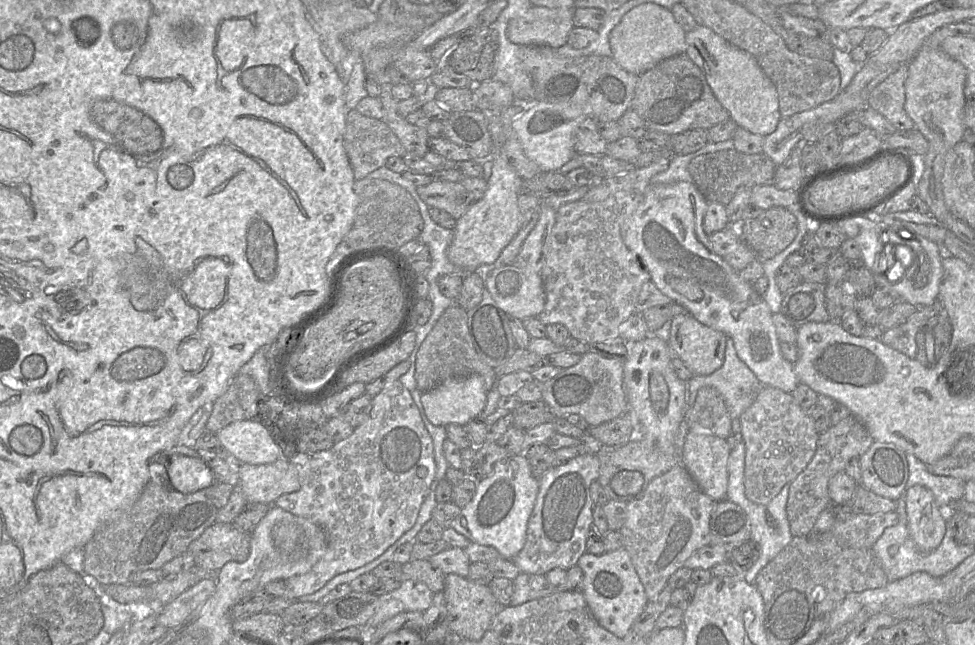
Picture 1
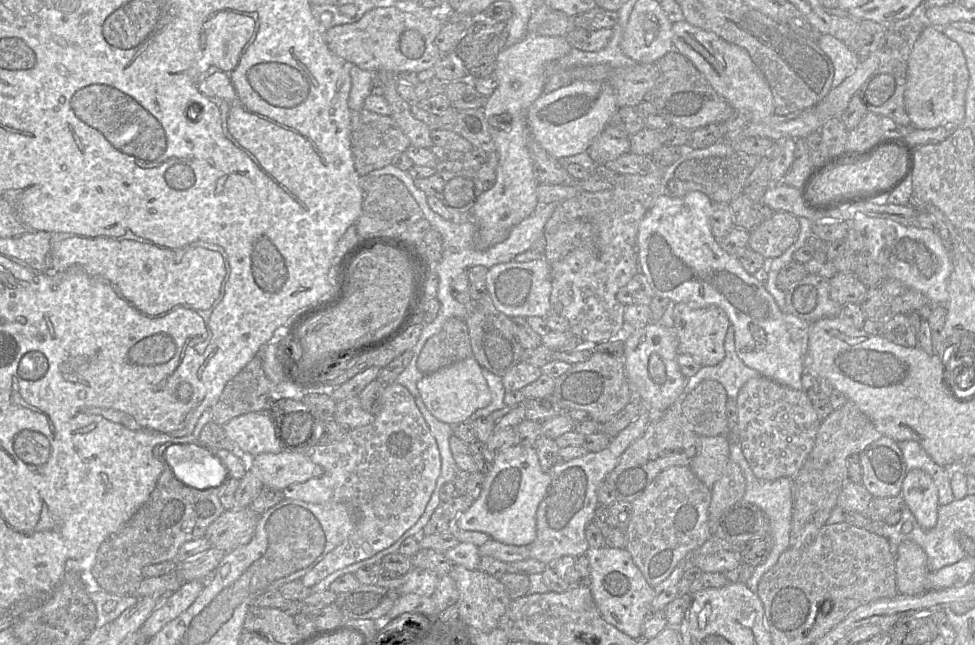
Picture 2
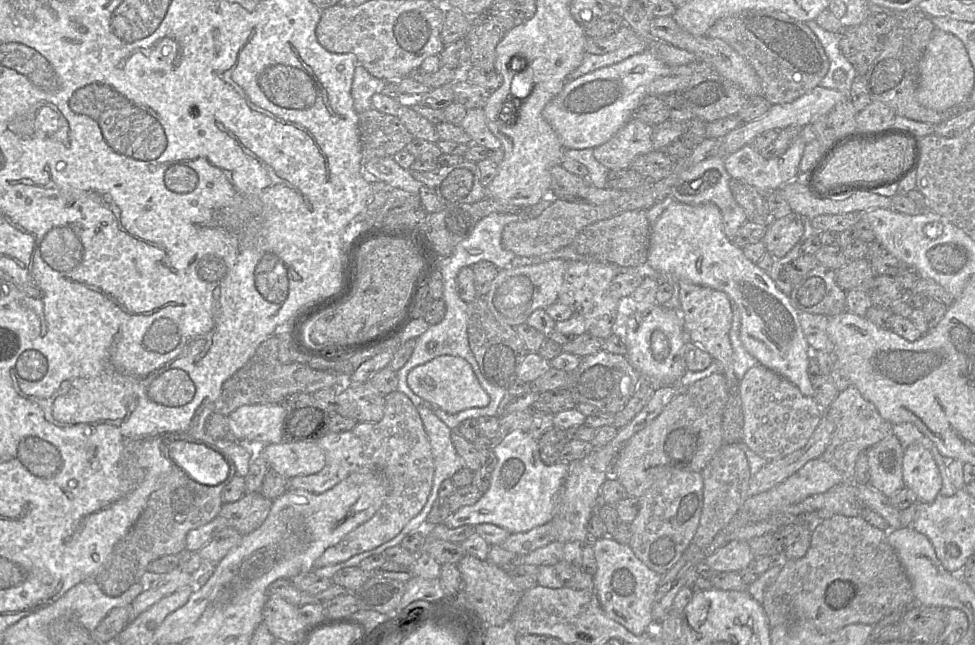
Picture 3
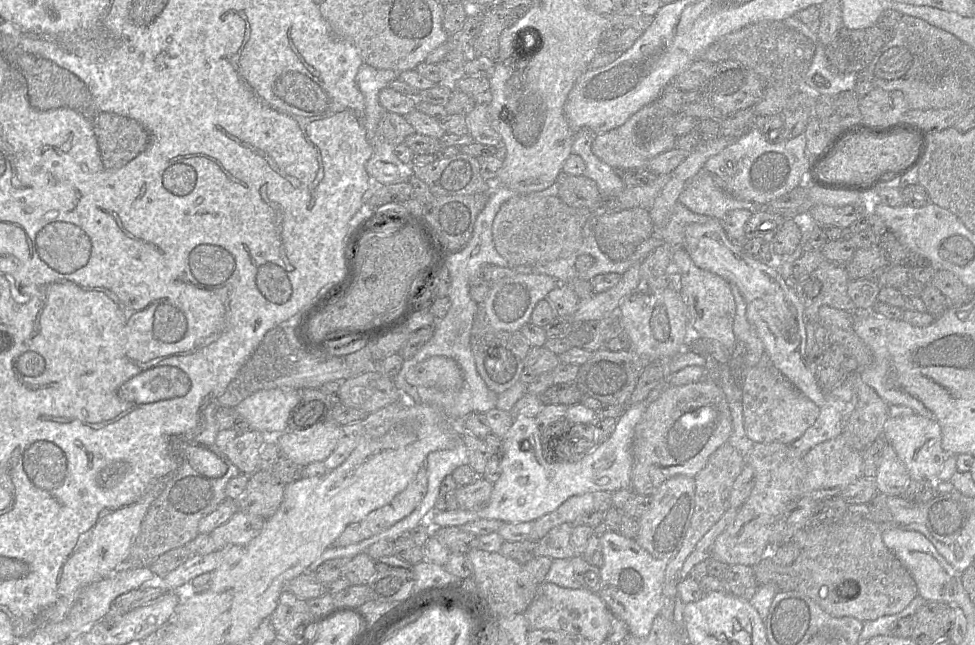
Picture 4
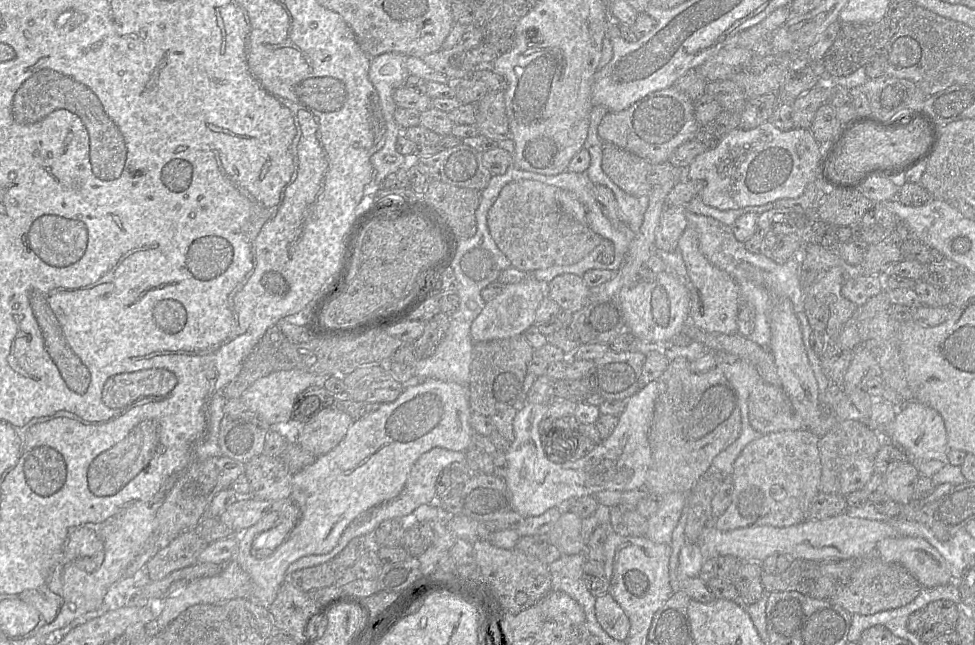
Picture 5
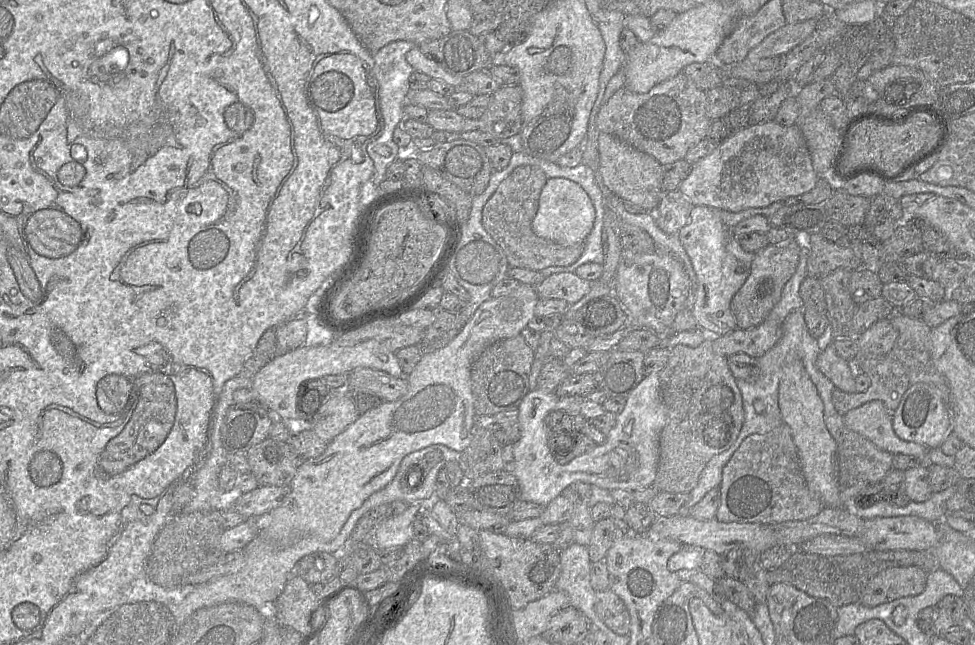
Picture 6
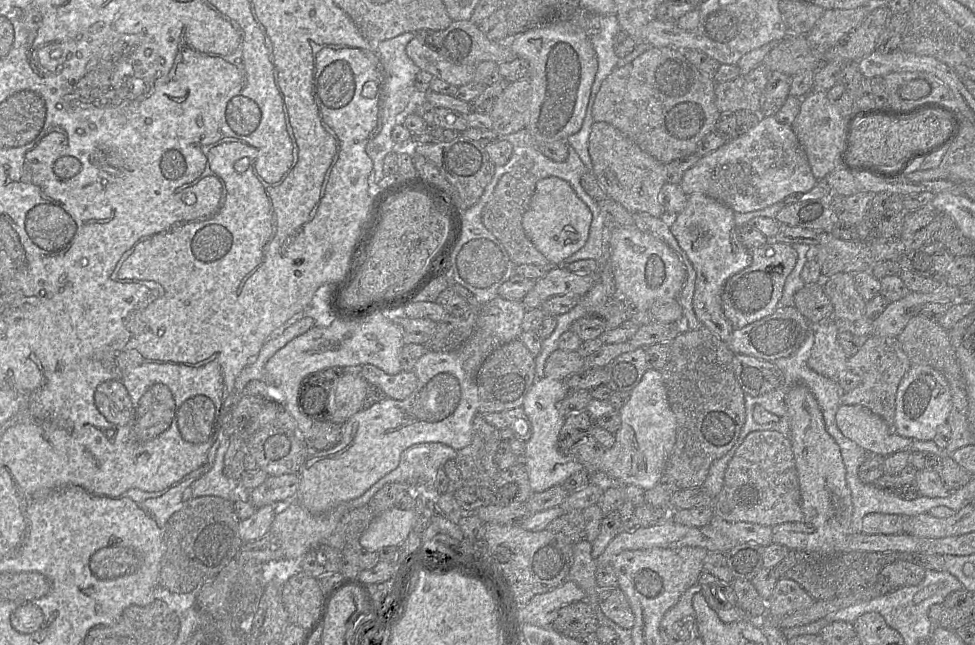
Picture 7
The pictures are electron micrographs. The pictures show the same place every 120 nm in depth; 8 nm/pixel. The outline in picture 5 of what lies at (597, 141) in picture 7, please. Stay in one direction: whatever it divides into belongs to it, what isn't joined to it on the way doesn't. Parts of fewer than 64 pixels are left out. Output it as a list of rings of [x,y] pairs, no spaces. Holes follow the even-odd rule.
[[[602,143],[603,172],[627,194],[647,198],[652,186],[647,181],[650,165],[639,156],[625,151],[612,143]]]

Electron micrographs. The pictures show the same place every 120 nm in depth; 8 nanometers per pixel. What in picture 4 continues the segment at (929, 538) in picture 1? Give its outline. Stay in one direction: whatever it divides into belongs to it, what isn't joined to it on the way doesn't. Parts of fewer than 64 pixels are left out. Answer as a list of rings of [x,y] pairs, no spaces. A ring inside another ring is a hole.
[[[914,412],[905,416],[888,417],[882,437],[894,448],[912,479],[934,483],[947,457],[942,448],[941,428],[935,421]]]

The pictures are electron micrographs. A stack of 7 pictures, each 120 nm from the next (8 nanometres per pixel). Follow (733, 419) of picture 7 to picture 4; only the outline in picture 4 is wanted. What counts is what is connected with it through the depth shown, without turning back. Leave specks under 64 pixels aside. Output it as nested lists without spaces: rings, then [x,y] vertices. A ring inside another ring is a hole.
[[[702,379],[681,386],[666,386],[652,402],[636,425],[632,441],[631,487],[638,495],[651,496],[669,478],[684,475],[694,478],[706,465],[709,457],[732,433],[732,417],[726,396],[714,381]]]

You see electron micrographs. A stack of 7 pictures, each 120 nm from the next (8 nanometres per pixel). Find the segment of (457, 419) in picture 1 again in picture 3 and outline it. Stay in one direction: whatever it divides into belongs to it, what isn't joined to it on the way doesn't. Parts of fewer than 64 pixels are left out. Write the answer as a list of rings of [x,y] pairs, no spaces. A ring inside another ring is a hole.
[[[441,355],[419,365],[407,375],[411,390],[449,414],[456,414],[470,408],[485,407],[490,402],[487,392],[481,387],[471,365],[461,357]]]

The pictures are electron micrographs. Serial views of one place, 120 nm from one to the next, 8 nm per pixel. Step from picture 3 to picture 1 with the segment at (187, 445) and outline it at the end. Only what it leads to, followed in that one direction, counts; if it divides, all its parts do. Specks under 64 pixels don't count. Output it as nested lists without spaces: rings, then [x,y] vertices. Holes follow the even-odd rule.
[[[173,455],[166,462],[166,470],[173,487],[184,494],[206,489],[214,483],[212,471],[199,457]]]

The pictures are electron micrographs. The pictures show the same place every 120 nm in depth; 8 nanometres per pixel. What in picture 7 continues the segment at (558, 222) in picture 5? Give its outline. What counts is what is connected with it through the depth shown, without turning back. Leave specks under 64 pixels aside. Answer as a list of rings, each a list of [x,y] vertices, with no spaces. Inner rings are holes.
[[[530,157],[520,159],[509,172],[500,178],[491,200],[486,204],[482,211],[482,222],[503,244],[510,260],[514,264],[547,266],[549,261],[528,239],[522,226],[523,215],[529,208],[538,181],[530,171],[532,166],[533,160]]]

